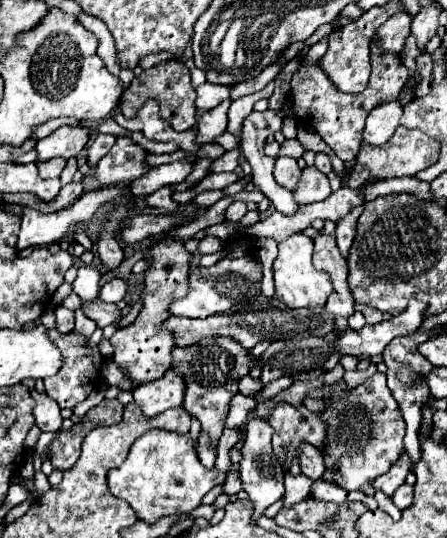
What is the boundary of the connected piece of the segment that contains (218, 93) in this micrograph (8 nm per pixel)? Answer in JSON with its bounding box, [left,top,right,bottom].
[195,84,231,110]

